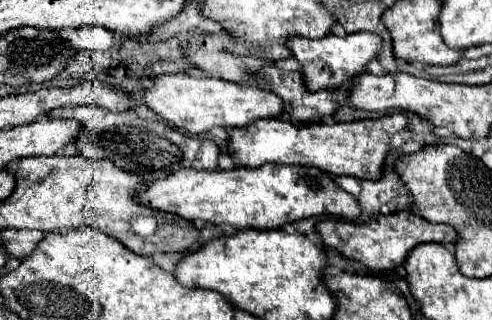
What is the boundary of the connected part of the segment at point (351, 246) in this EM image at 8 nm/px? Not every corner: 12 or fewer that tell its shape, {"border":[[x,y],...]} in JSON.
{"border":[[410,211],[364,225],[320,221],[326,247],[372,271],[400,267],[420,243],[454,245],[456,231]]}

